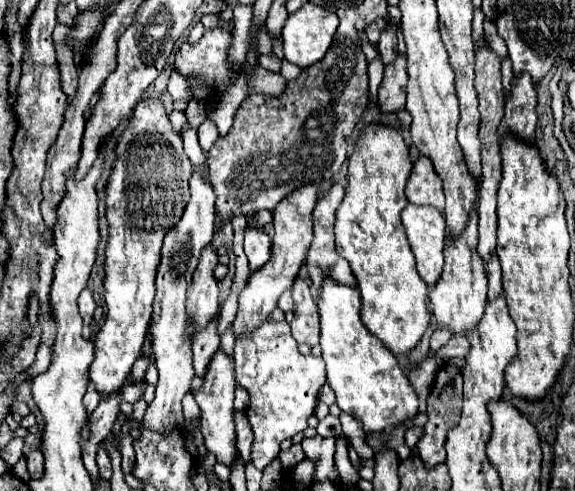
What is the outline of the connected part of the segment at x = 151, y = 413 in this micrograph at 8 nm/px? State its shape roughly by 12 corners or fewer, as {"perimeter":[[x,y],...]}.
{"perimeter":[[209,165],[165,235],[151,313],[159,383],[143,425],[183,425],[191,389],[185,299],[201,249],[213,239]]}

